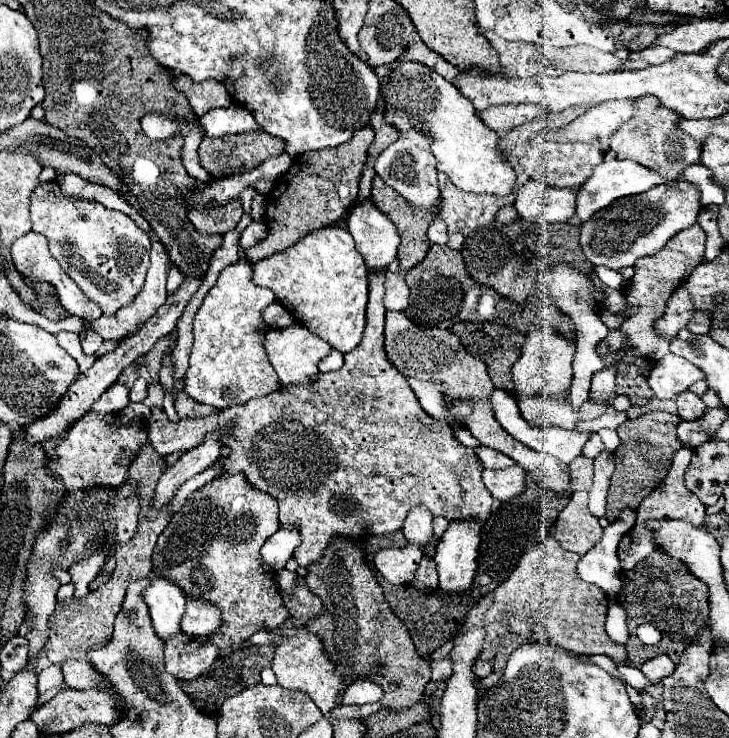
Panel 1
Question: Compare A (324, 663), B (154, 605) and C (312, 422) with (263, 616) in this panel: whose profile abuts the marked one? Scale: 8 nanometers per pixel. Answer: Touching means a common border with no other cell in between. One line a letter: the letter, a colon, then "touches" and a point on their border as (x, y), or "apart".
A: touches (282, 624)
B: touches (172, 581)
C: touches (259, 490)

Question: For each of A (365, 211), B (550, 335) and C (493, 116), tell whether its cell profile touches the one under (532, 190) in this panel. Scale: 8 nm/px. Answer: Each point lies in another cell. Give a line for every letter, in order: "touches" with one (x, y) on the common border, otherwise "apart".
A: apart
B: apart
C: apart

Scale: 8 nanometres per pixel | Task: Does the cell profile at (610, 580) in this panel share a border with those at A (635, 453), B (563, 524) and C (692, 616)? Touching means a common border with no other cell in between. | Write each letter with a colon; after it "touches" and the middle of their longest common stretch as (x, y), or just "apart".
A: touches (621, 511)
B: touches (594, 545)
C: touches (622, 585)

